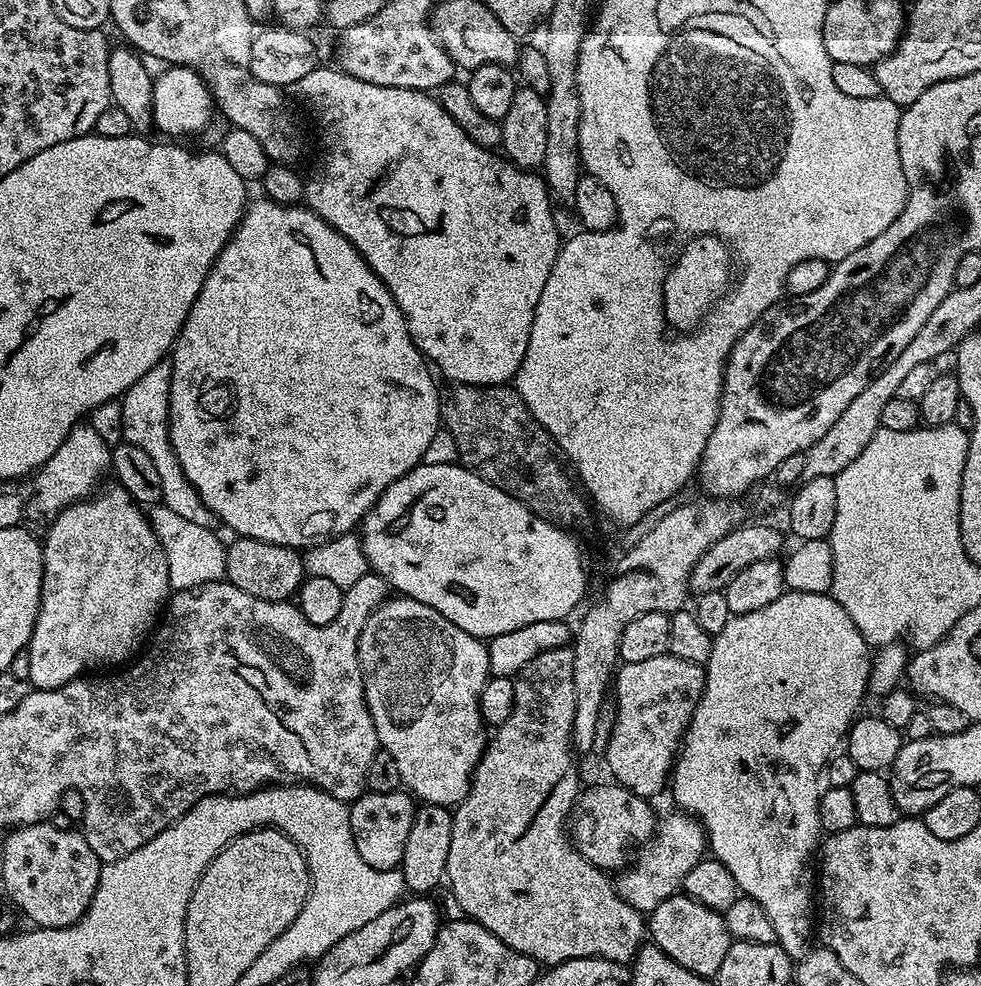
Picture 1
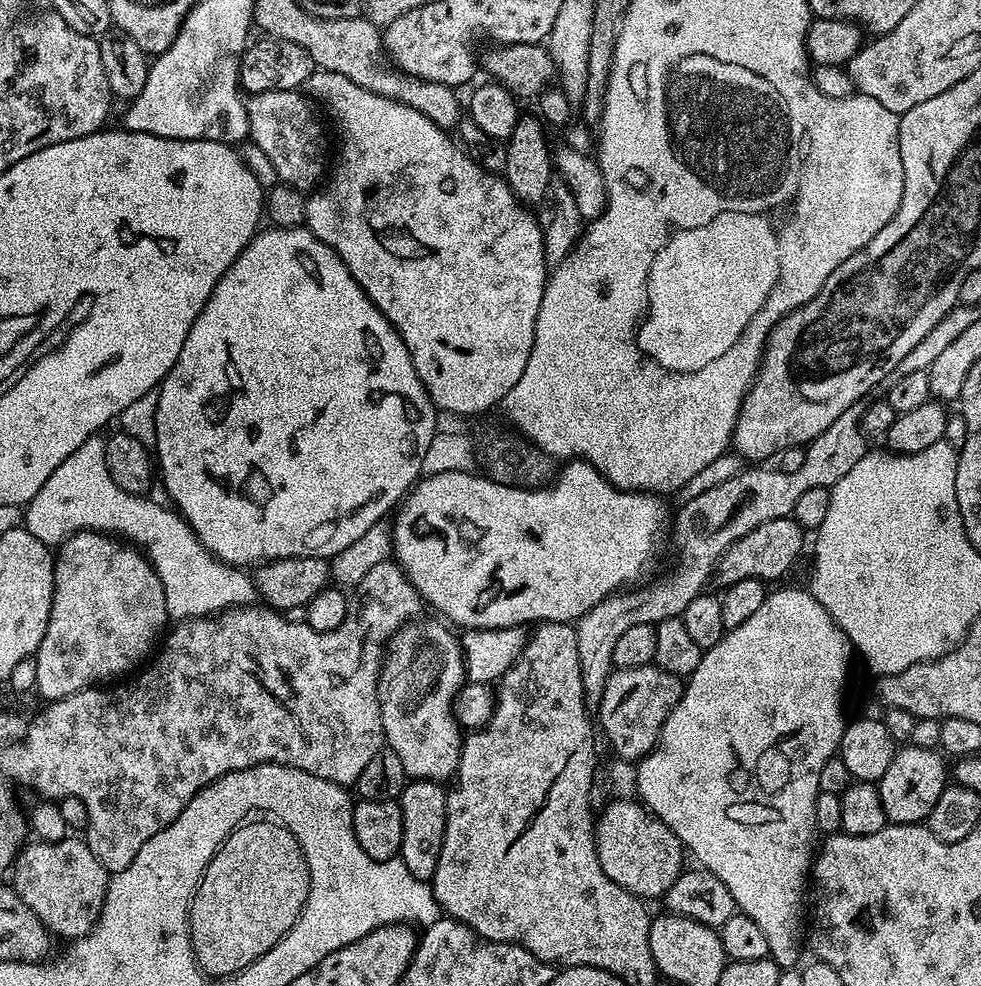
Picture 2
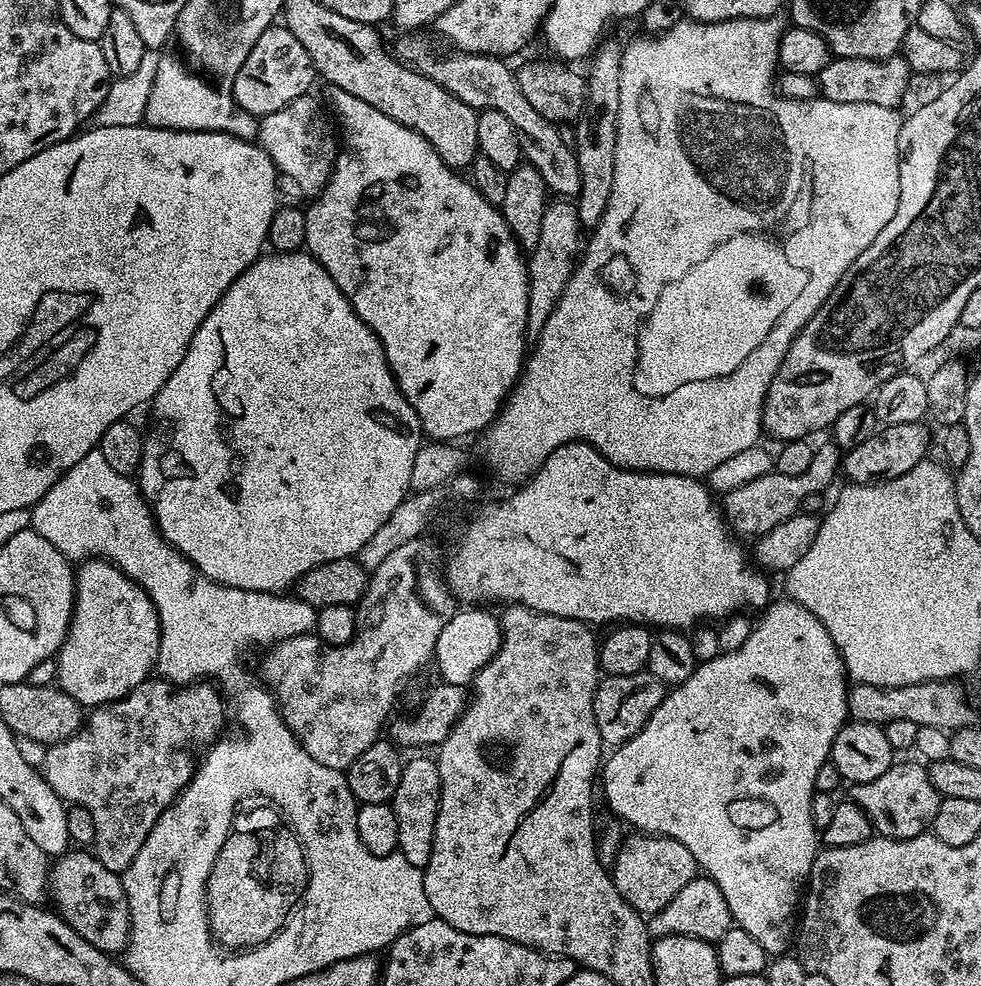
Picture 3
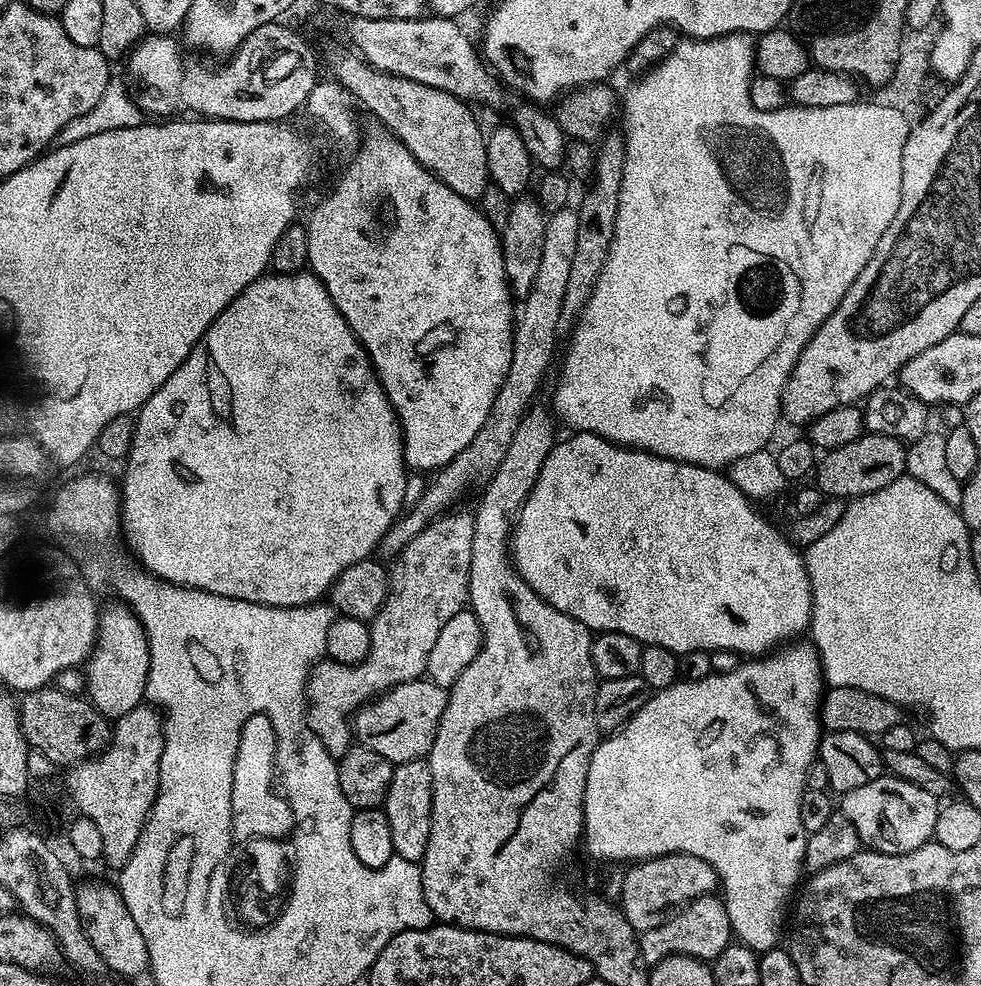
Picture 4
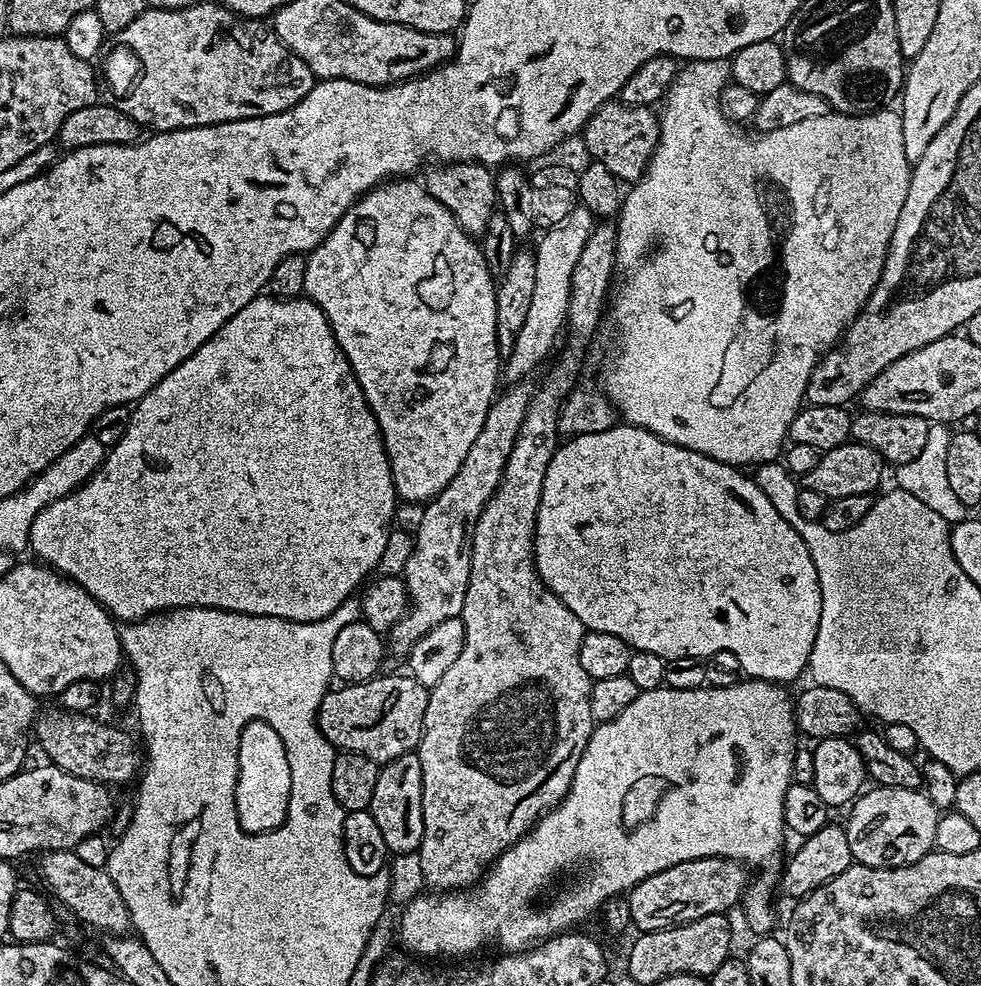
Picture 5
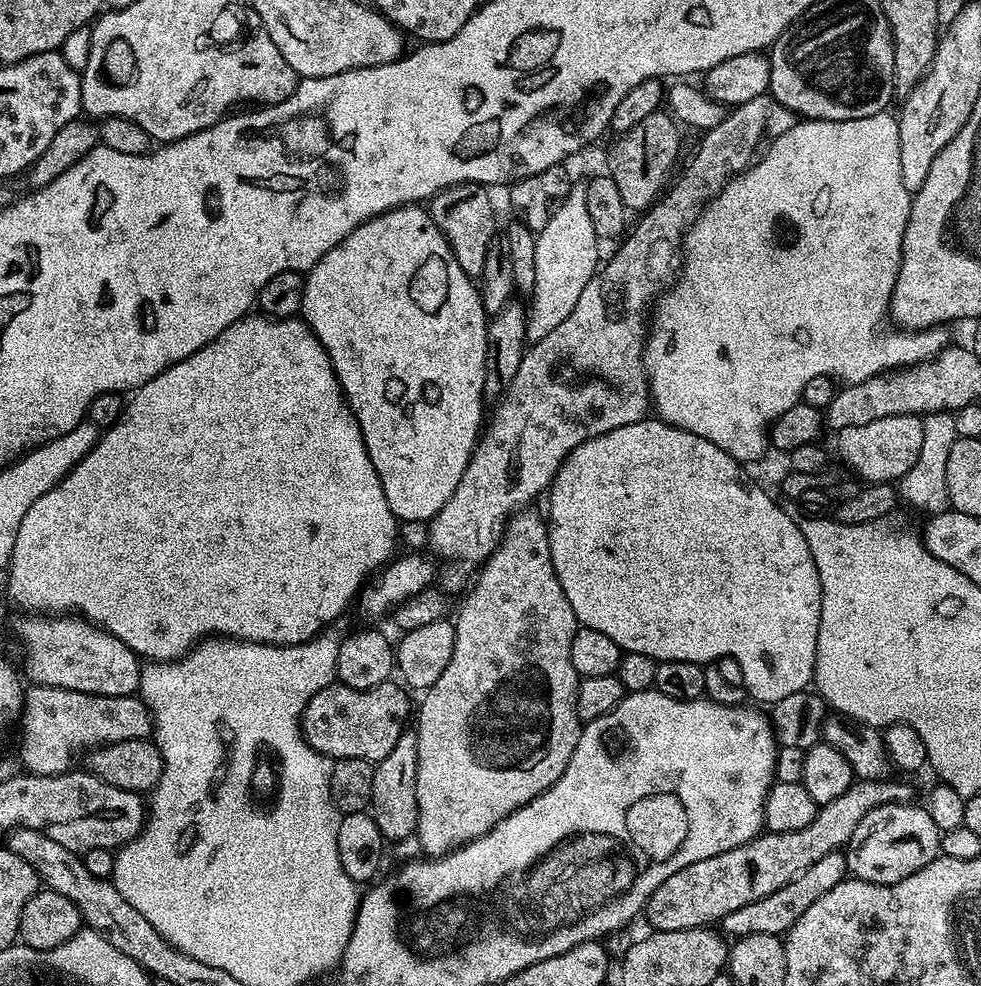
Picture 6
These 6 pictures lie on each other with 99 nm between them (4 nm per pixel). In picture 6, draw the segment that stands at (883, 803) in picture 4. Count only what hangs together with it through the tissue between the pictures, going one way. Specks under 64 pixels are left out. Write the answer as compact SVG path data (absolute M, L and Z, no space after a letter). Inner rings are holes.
M915 803L887 804L875 808L858 822L858 830L849 838L846 845L848 857L848 871L855 879L865 880L874 884L893 884L902 882L902 878L910 878L922 866L926 866L931 860L940 855L940 837L942 833L938 826L934 826L934 818L930 818L927 807L915 808Z

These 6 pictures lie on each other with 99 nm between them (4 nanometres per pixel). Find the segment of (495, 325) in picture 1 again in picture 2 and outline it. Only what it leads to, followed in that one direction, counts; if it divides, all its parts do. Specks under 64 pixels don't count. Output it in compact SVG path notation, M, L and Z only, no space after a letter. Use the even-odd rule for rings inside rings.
M323 70L312 71L306 85L306 92L321 109L324 107L325 110L328 111L328 116L332 119L332 124L336 127L337 134L340 135L340 157L336 160L336 169L333 170L332 177L330 177L331 172L327 177L327 180L329 179L328 185L326 185L326 180L326 183L323 186L317 187L315 191L307 197L306 218L304 219L304 224L312 233L314 233L314 235L316 235L317 238L319 238L319 240L326 242L326 246L330 246L340 255L342 262L346 262L350 274L359 282L364 293L370 298L370 302L374 302L374 306L378 306L378 310L382 315L384 315L384 317L396 327L396 333L402 338L402 342L406 346L406 350L414 362L414 370L418 374L422 386L428 391L428 397L431 398L433 404L436 405L441 413L453 412L456 416L476 416L479 412L490 411L495 404L497 407L497 405L504 401L506 394L510 394L510 390L514 390L514 385L518 383L518 378L522 378L522 370L526 370L526 362L530 362L530 350L534 346L534 326L536 325L536 319L538 318L538 306L542 306L544 283L547 282L550 271L550 266L544 258L544 229L541 221L536 221L536 216L532 213L535 211L533 211L529 205L522 204L517 200L516 195L510 190L508 181L504 179L503 175L495 172L488 172L481 164L479 164L479 162L473 159L473 157L471 160L471 158L467 156L469 153L465 151L465 149L461 147L453 137L452 141L451 138L448 137L451 135L449 135L445 129L438 127L434 122L430 122L430 118L426 118L426 114L414 110L414 106L406 106L402 102L391 100L382 94L374 94L370 90L358 86L358 82L350 82L350 78L342 78L342 74L334 74L333 72L326 72Z

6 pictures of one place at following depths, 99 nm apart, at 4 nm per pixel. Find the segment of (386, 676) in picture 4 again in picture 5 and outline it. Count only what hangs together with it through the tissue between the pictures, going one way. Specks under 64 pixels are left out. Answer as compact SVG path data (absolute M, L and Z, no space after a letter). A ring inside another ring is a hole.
M516 382L511 385L509 392L501 391L493 400L490 410L486 414L486 422L482 422L482 431L478 433L478 438L474 438L474 446L466 454L462 461L462 466L458 466L458 474L450 478L447 486L440 491L433 500L427 501L423 505L422 526L414 533L416 545L412 548L412 553L408 556L408 561L404 564L402 579L408 588L408 603L410 605L407 614L392 627L387 633L386 644L392 652L400 658L407 657L408 651L438 622L446 622L446 618L459 616L462 606L466 602L466 586L470 582L470 562L472 561L472 535L474 528L478 526L478 518L490 502L494 490L498 490L500 479L504 477L506 470L506 458L510 458L510 450L518 438L518 430L522 426L522 418L526 414L526 408L534 391L533 385L528 382Z

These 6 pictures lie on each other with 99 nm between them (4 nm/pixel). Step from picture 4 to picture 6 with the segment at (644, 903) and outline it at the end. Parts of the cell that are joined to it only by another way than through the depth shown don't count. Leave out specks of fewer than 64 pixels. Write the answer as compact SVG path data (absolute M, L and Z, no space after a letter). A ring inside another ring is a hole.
M896 779L856 780L846 794L834 798L834 802L819 805L814 822L803 830L765 831L734 850L682 866L678 874L670 874L670 878L666 878L648 899L646 917L652 923L651 927L657 932L706 928L723 921L726 914L734 914L734 910L742 910L742 906L774 894L774 890L782 890L782 886L806 874L818 858L841 851L866 814L887 804L909 803L913 799L911 786Z

